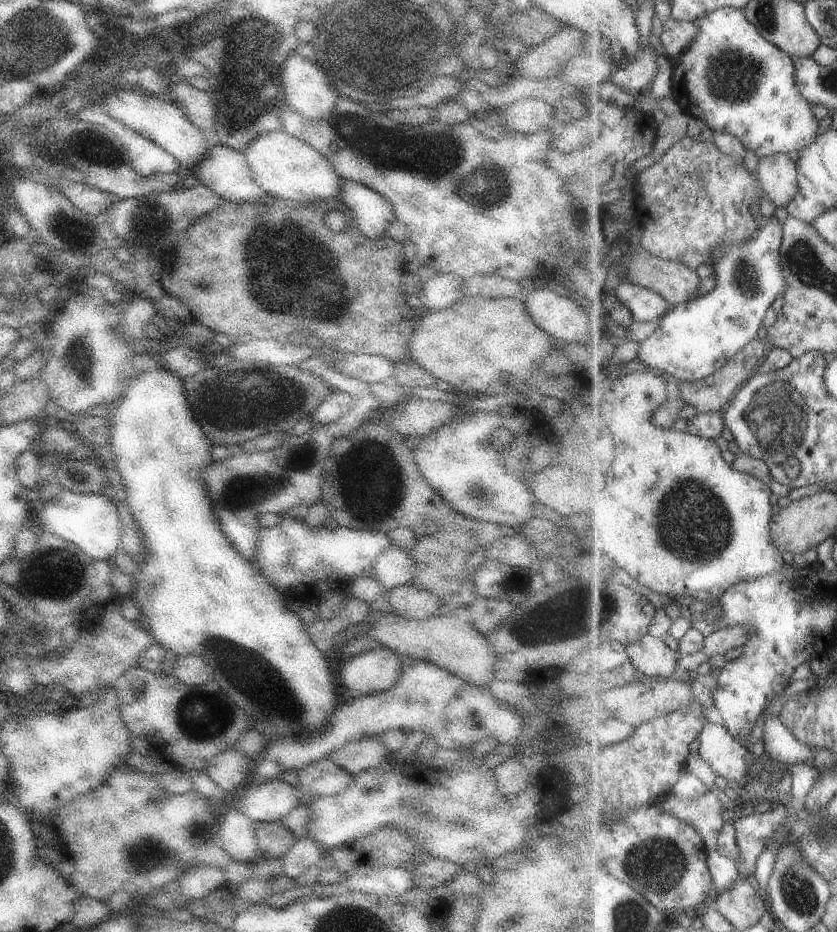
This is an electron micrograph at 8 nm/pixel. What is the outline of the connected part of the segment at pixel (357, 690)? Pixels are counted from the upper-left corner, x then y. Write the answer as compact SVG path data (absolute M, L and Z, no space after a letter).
M383 646L352 658L342 672L342 680L352 690L353 698L362 698L390 690L401 672L400 656Z

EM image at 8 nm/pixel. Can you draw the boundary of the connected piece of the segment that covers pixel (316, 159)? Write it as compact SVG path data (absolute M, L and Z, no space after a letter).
M282 129L270 132L252 140L248 148L242 150L252 178L267 193L281 199L299 203L316 200L340 200L340 176L328 158L324 158L311 144L292 136Z

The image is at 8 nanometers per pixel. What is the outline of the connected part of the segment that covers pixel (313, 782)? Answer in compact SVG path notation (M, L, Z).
M330 757L300 770L298 778L302 794L312 793L315 797L334 796L348 790L354 782L354 776Z

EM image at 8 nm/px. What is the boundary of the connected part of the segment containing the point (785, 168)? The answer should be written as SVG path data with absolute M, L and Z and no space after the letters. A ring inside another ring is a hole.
M787 153L773 154L759 159L757 170L764 186L765 196L769 196L778 207L787 207L799 194L798 163Z

